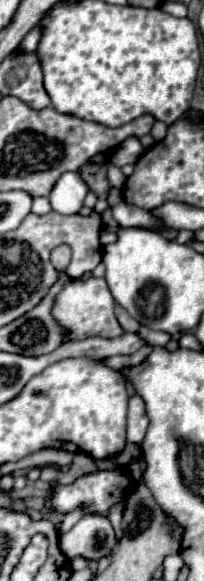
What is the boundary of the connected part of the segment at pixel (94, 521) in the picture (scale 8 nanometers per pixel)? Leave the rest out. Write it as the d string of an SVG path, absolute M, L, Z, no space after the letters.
M86 514L70 532L60 538L60 548L68 558L84 556L88 560L98 560L108 556L114 544L114 528L108 518L100 514Z

